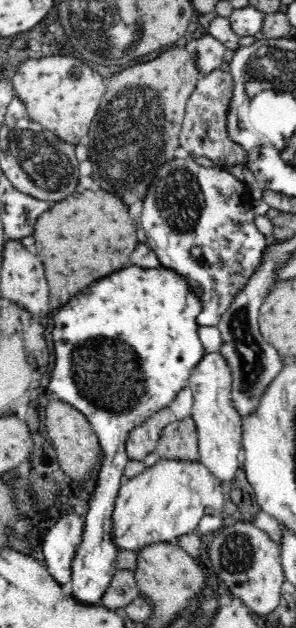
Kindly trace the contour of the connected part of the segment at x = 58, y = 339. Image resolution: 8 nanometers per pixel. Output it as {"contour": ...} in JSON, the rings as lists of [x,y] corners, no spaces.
{"contour":[[[136,266],[114,272],[90,288],[82,288],[76,296],[66,302],[54,316],[52,340],[56,366],[52,370],[46,392],[58,396],[61,401],[77,408],[90,421],[99,438],[102,463],[90,495],[88,510],[84,514],[84,524],[79,545],[71,562],[72,595],[80,603],[99,604],[117,570],[116,543],[114,543],[114,521],[112,516],[116,506],[116,496],[120,490],[120,478],[129,461],[125,444],[132,428],[143,423],[153,412],[168,406],[182,387],[187,386],[190,371],[206,354],[198,338],[196,316],[202,312],[202,304],[189,290],[189,284],[167,268],[142,270]]]}

